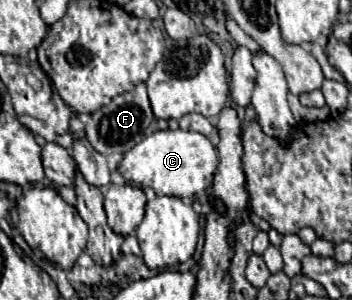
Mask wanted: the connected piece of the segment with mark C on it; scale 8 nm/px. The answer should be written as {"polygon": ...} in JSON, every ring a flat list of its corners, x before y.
{"polygon":[[156,131,136,143,128,153,122,155,116,171,126,183,150,187,156,195,172,195,180,199,190,199,212,187,214,171,218,167,218,155,214,145,200,133,194,131]]}

